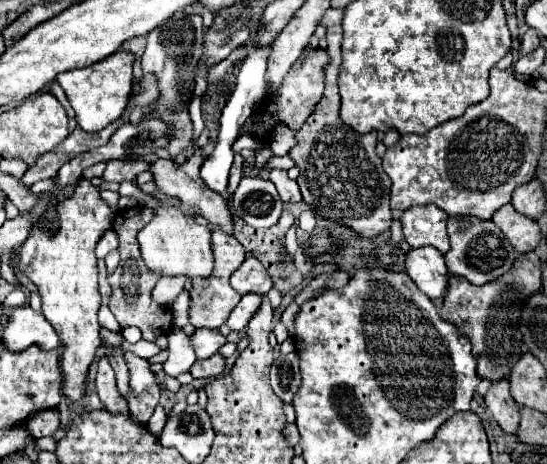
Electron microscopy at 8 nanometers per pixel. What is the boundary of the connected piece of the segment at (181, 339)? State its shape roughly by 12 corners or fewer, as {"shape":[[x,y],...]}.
{"shape":[[182,328],[168,332],[164,372],[178,376],[196,360],[190,336]]}

